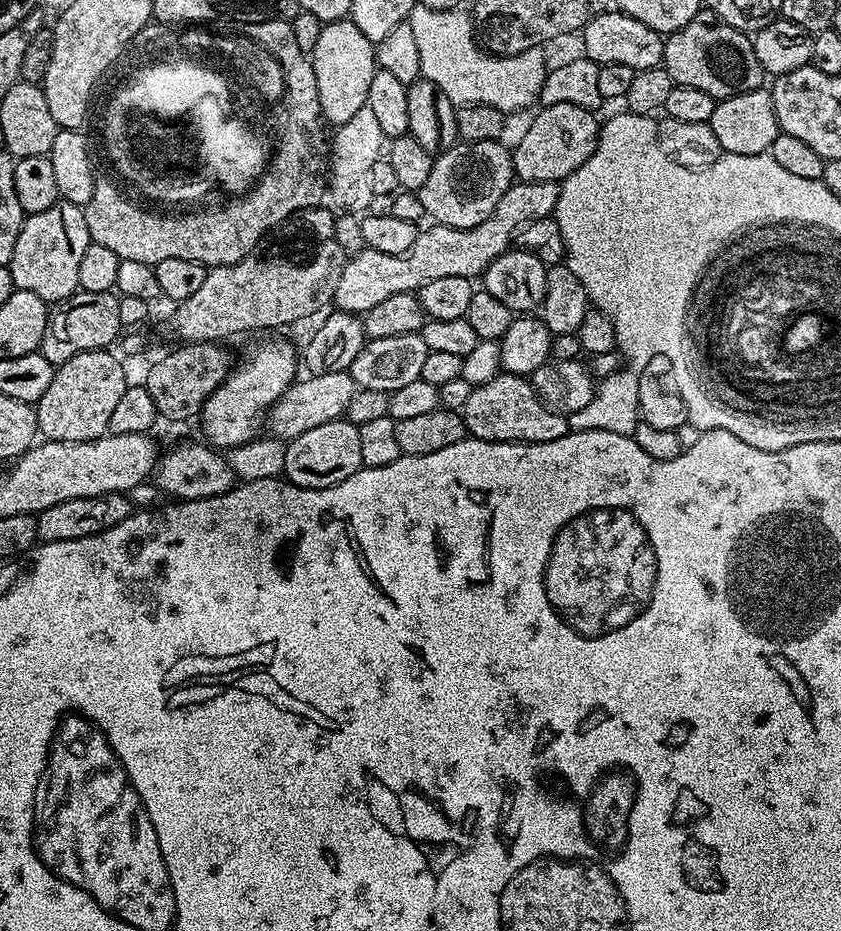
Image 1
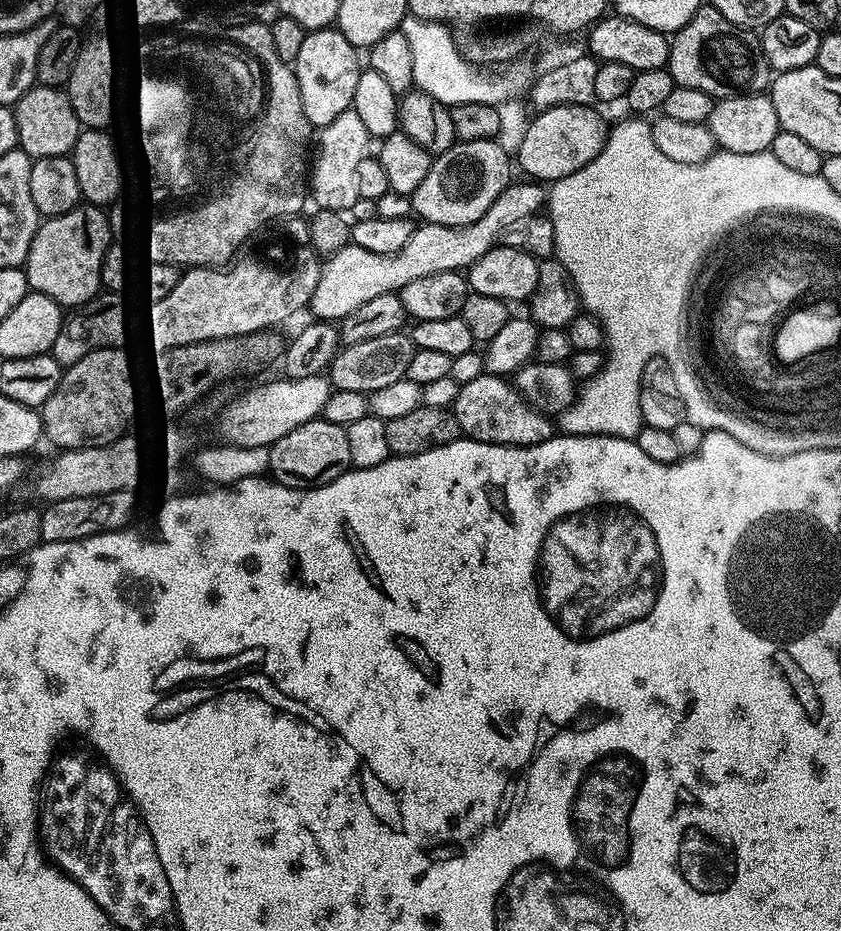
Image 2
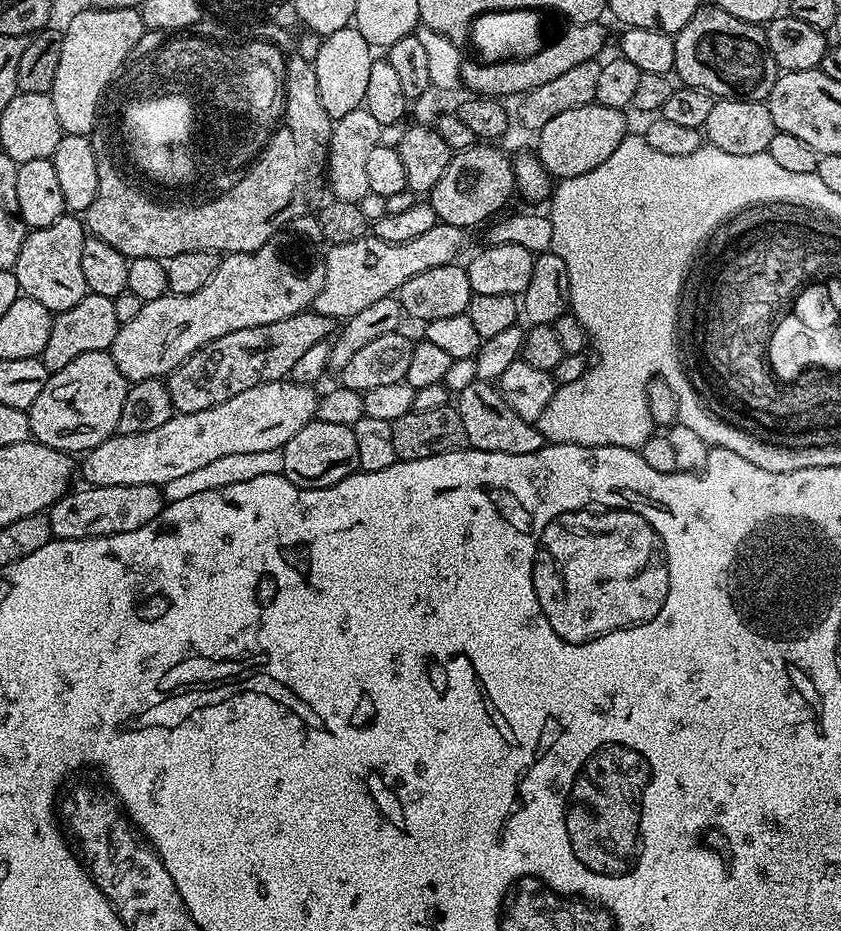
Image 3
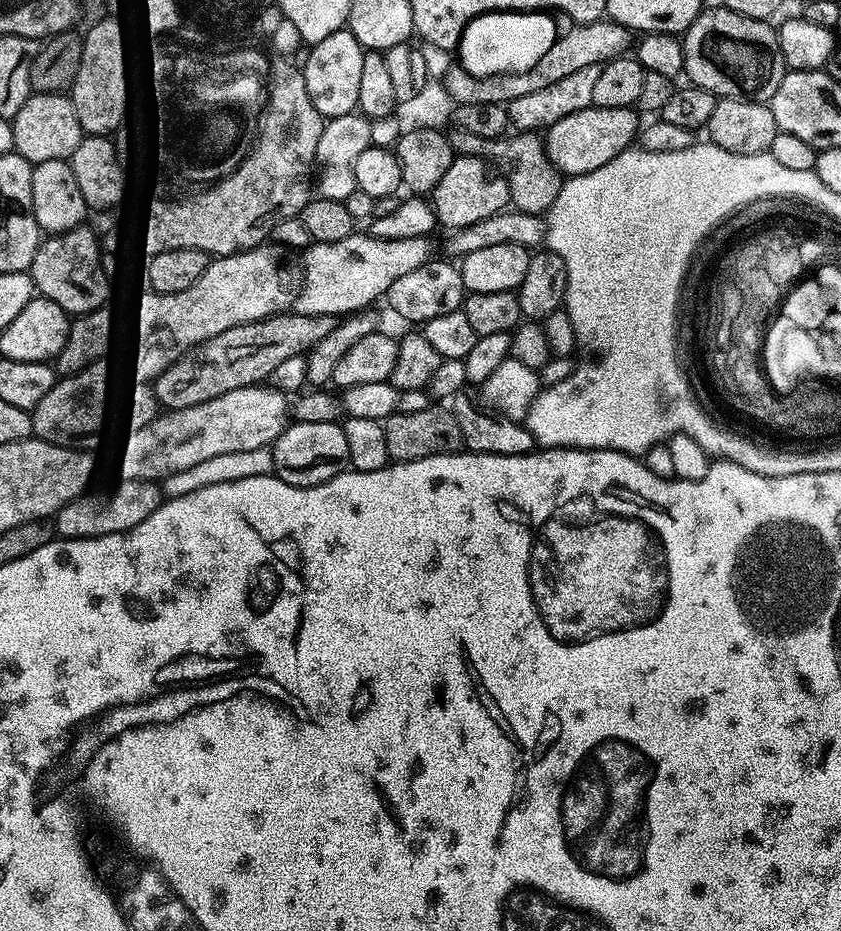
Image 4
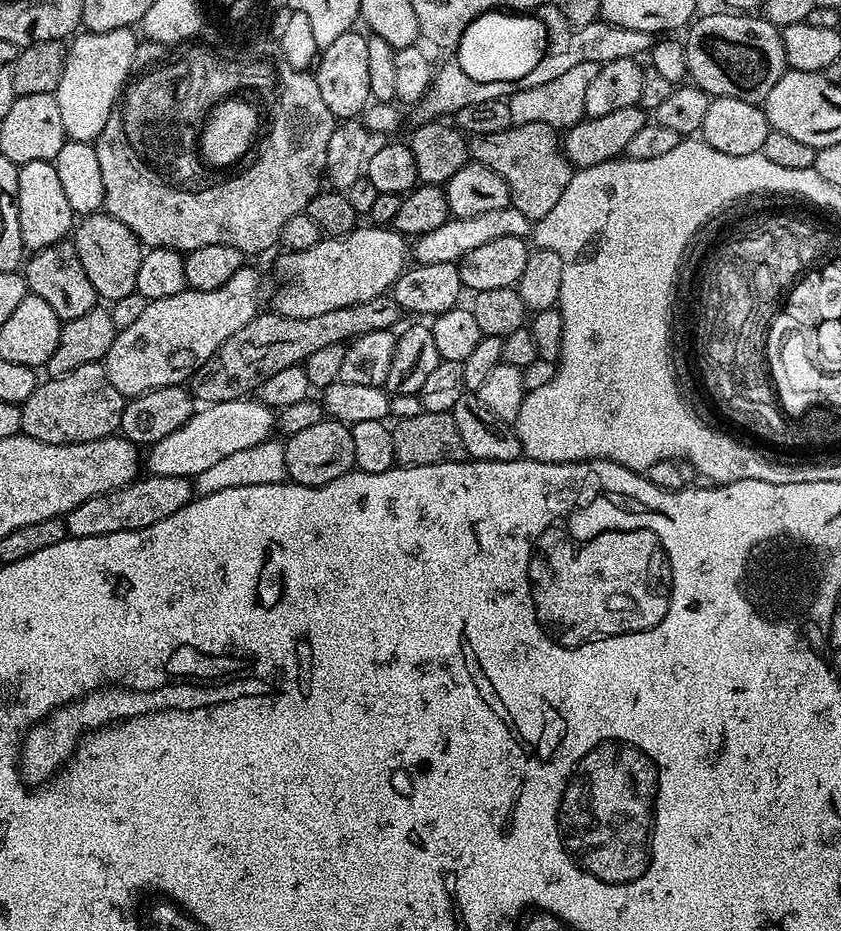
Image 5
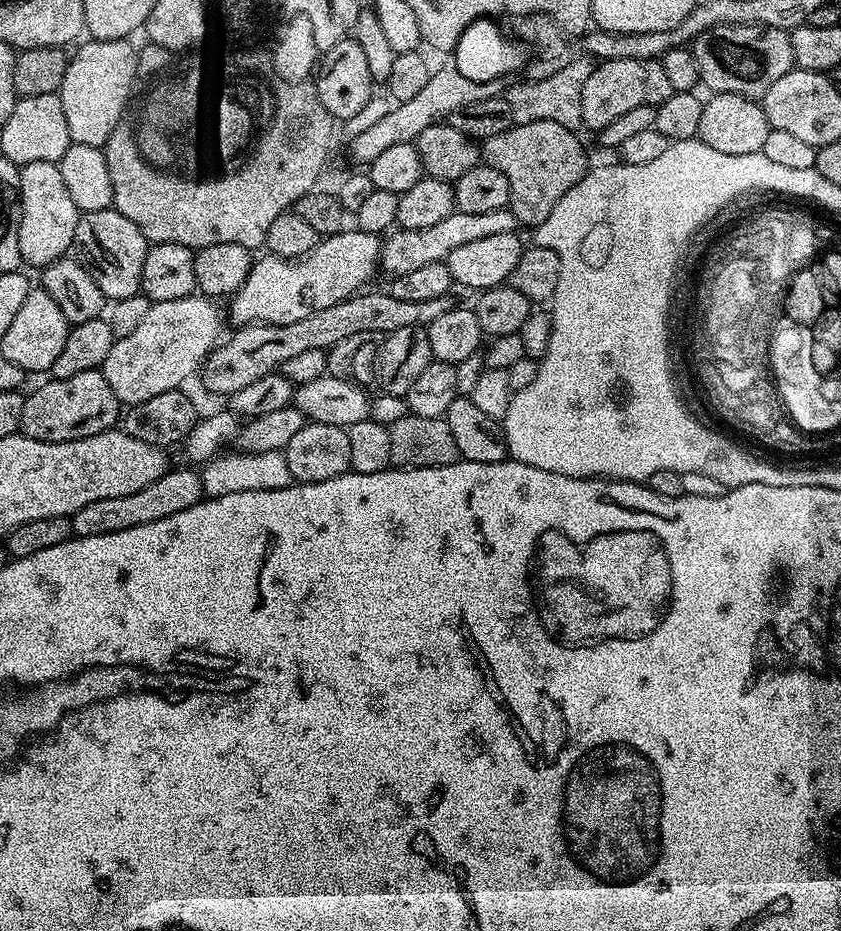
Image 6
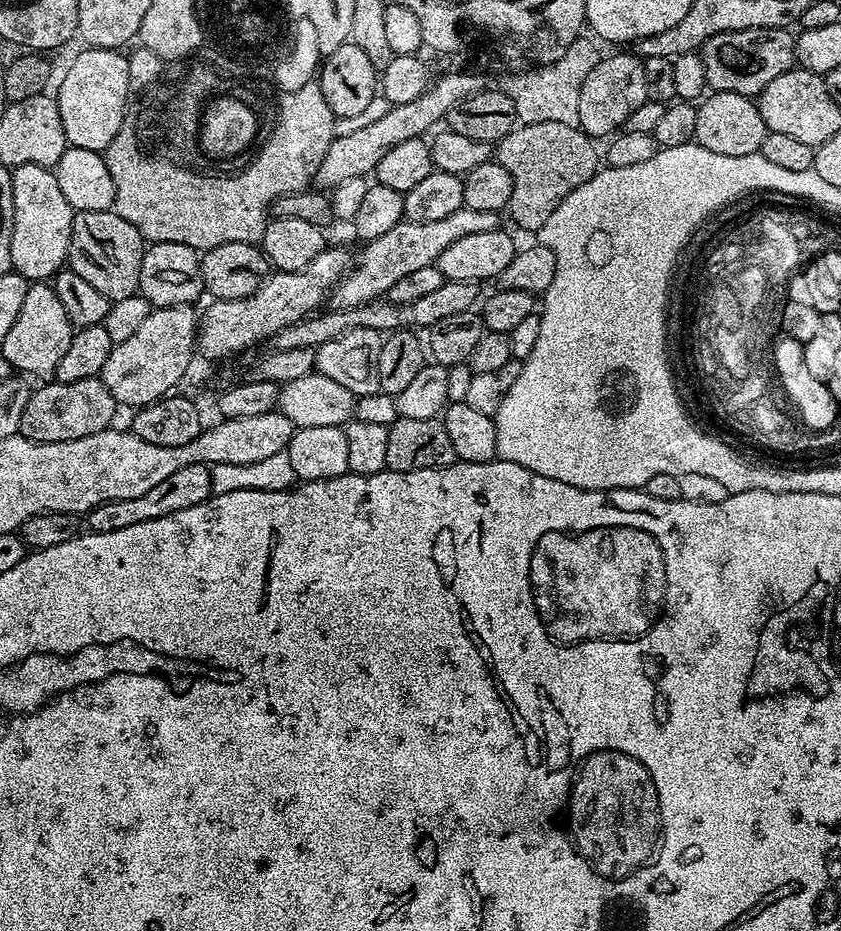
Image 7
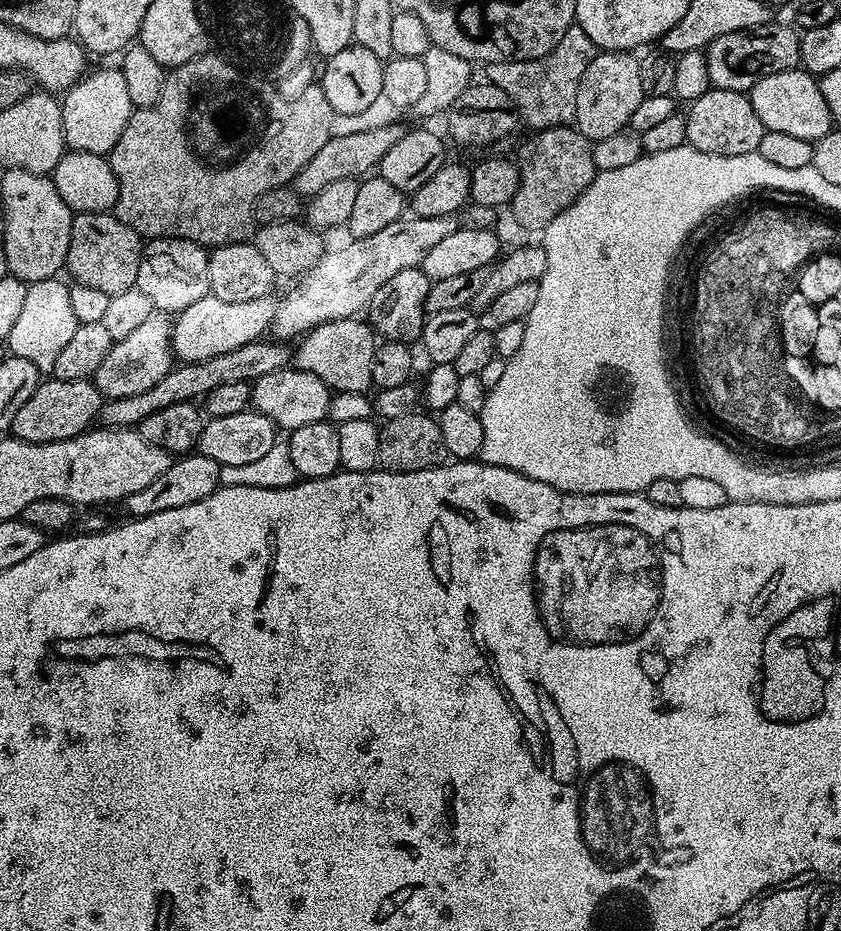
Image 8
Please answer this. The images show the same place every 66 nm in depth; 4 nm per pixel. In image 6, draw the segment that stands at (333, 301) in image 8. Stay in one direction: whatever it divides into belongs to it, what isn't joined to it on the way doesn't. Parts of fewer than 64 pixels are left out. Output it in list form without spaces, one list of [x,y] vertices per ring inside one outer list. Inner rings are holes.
[[[509,207],[489,210],[483,214],[455,211],[450,214],[450,218],[442,218],[442,222],[437,222],[435,226],[426,226],[422,230],[400,228],[393,231],[387,237],[389,240],[383,241],[380,268],[388,271],[392,278],[399,278],[419,270],[421,266],[430,266],[430,262],[447,261],[450,250],[458,250],[458,246],[463,246],[466,242],[479,242],[481,238],[491,238],[494,234],[510,234],[516,232],[517,228],[516,219]]]

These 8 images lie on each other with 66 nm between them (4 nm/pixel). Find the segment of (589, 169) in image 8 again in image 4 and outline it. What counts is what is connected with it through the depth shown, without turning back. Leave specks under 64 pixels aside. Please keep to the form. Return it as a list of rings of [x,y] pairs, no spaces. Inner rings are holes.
[[[459,130],[453,133],[450,139],[459,155],[482,156],[499,169],[508,183],[508,199],[515,211],[539,216],[554,206],[554,198],[558,198],[560,193],[562,174],[556,169],[556,163],[548,157],[545,141],[537,133],[517,131],[495,140],[478,138],[478,134]]]

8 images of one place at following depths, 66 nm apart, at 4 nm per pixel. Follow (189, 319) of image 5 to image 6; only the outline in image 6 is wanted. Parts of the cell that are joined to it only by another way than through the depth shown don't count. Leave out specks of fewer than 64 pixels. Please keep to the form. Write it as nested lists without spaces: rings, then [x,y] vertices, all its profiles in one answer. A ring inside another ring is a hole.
[[[193,294],[186,298],[158,300],[152,303],[146,318],[132,331],[113,339],[110,354],[106,354],[106,362],[102,369],[106,382],[110,382],[110,390],[120,399],[121,405],[131,406],[138,402],[146,402],[146,398],[154,398],[157,394],[166,394],[170,390],[184,386],[191,376],[199,373],[209,352],[221,339],[220,327],[224,320],[220,317],[220,308],[215,299],[203,294]]]

